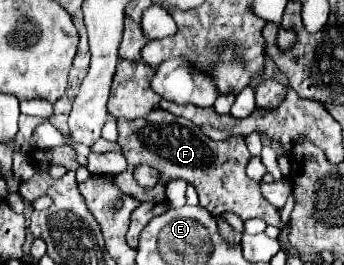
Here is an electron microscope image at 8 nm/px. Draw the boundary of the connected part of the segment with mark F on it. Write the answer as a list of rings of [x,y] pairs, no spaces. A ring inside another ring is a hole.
[[[155,109],[153,115],[147,115],[145,119],[135,119],[135,121],[117,121],[119,127],[119,145],[123,147],[123,155],[127,157],[129,171],[119,173],[115,177],[115,183],[125,195],[135,197],[137,201],[151,201],[159,203],[161,201],[161,185],[171,181],[171,179],[185,179],[187,183],[195,183],[193,187],[199,193],[199,205],[209,209],[211,215],[221,215],[223,211],[231,211],[239,215],[241,219],[263,219],[267,225],[277,228],[281,226],[279,211],[263,199],[259,183],[249,179],[245,175],[245,165],[251,157],[245,139],[239,135],[233,135],[225,141],[213,141],[205,137],[197,125],[183,117],[175,117],[167,111]],[[137,165],[149,165],[161,173],[161,181],[153,189],[143,189],[135,177],[133,169]]]

